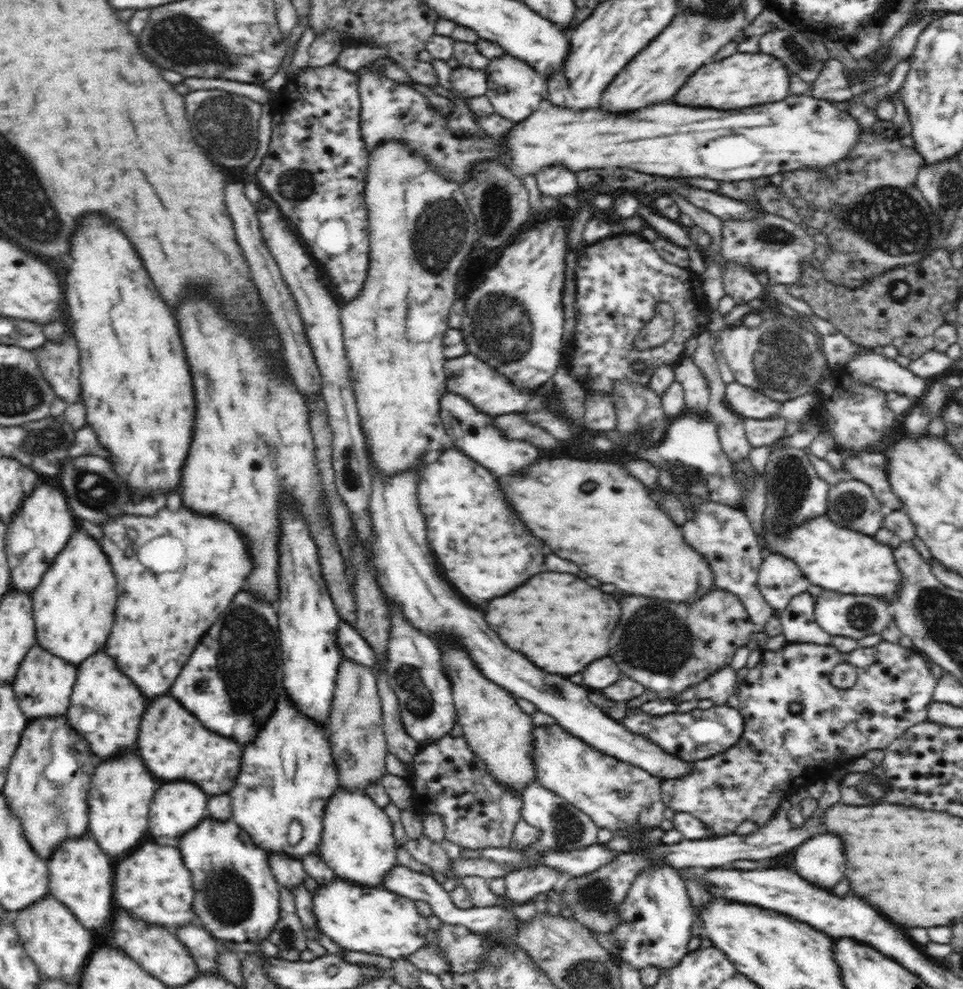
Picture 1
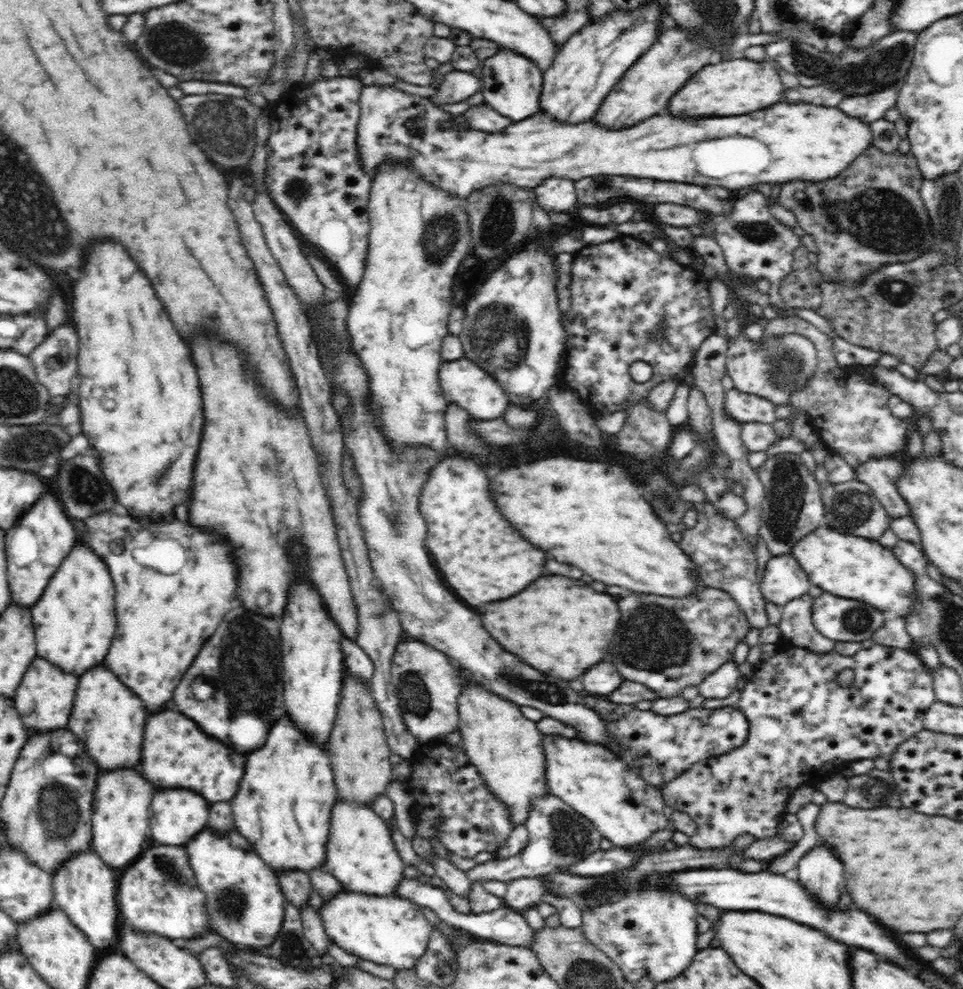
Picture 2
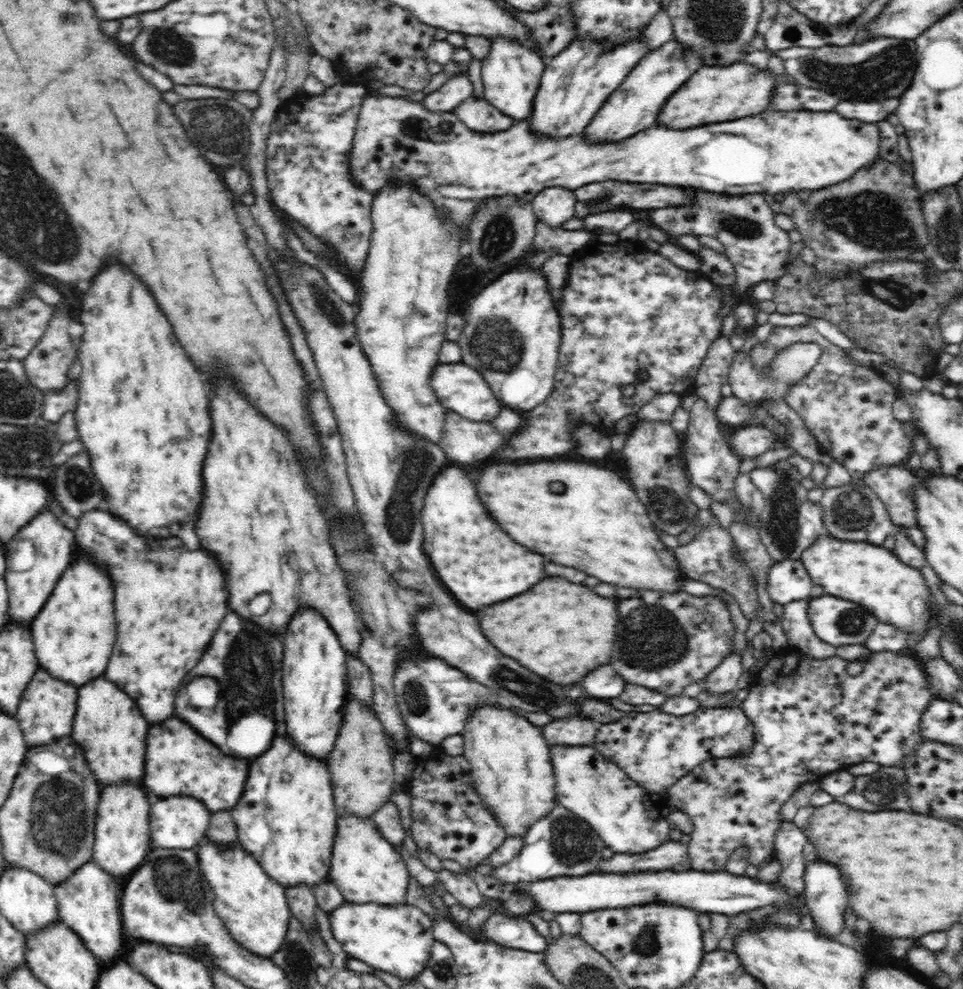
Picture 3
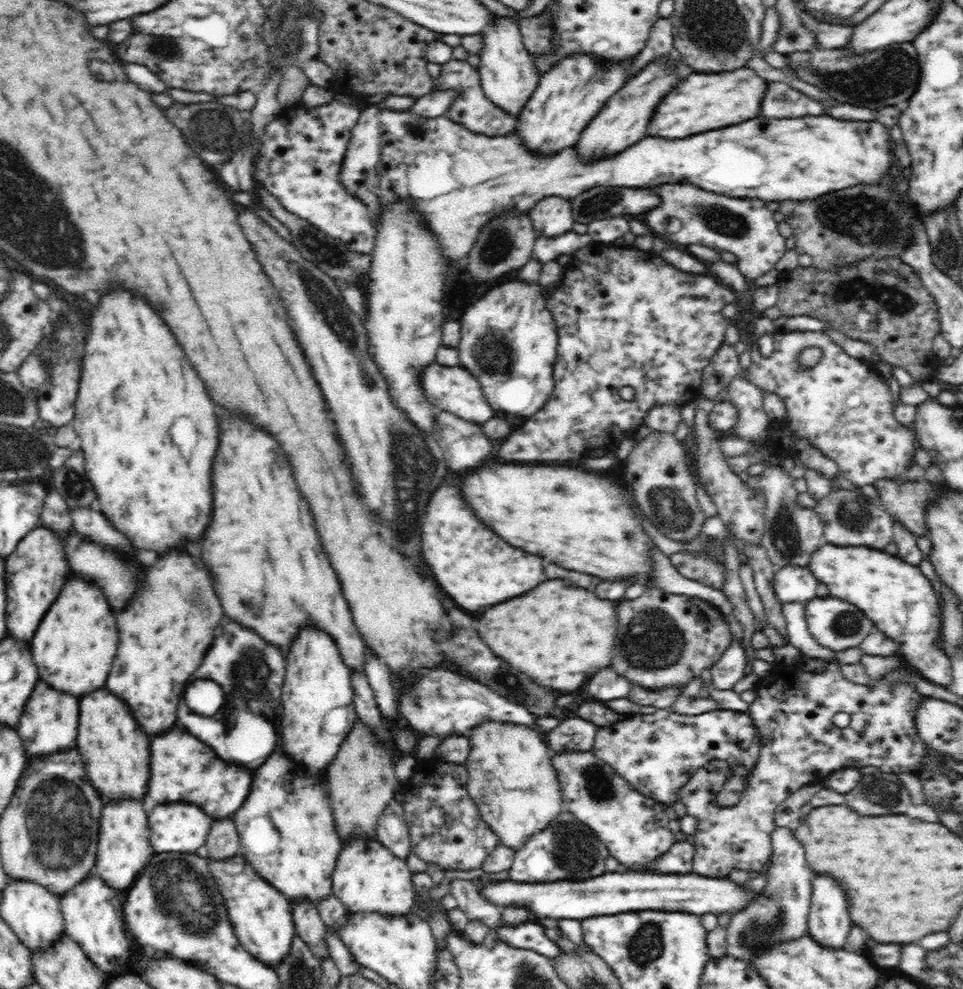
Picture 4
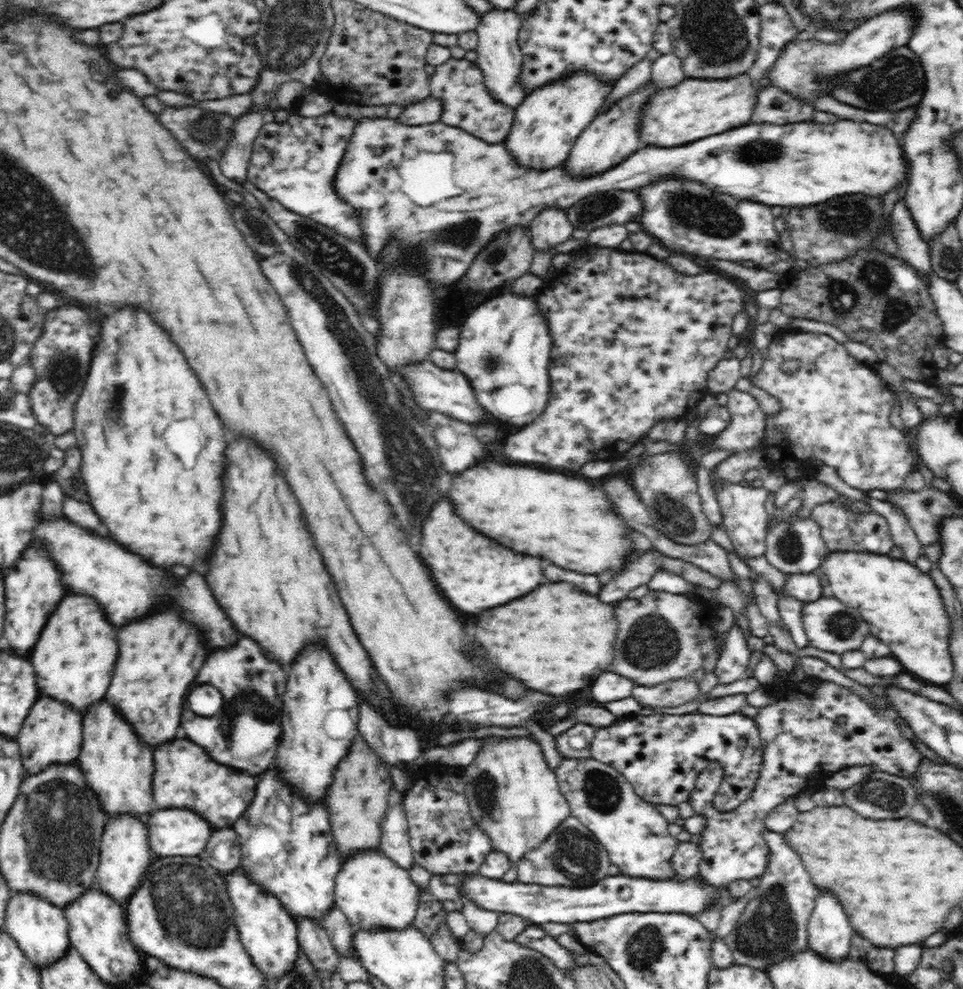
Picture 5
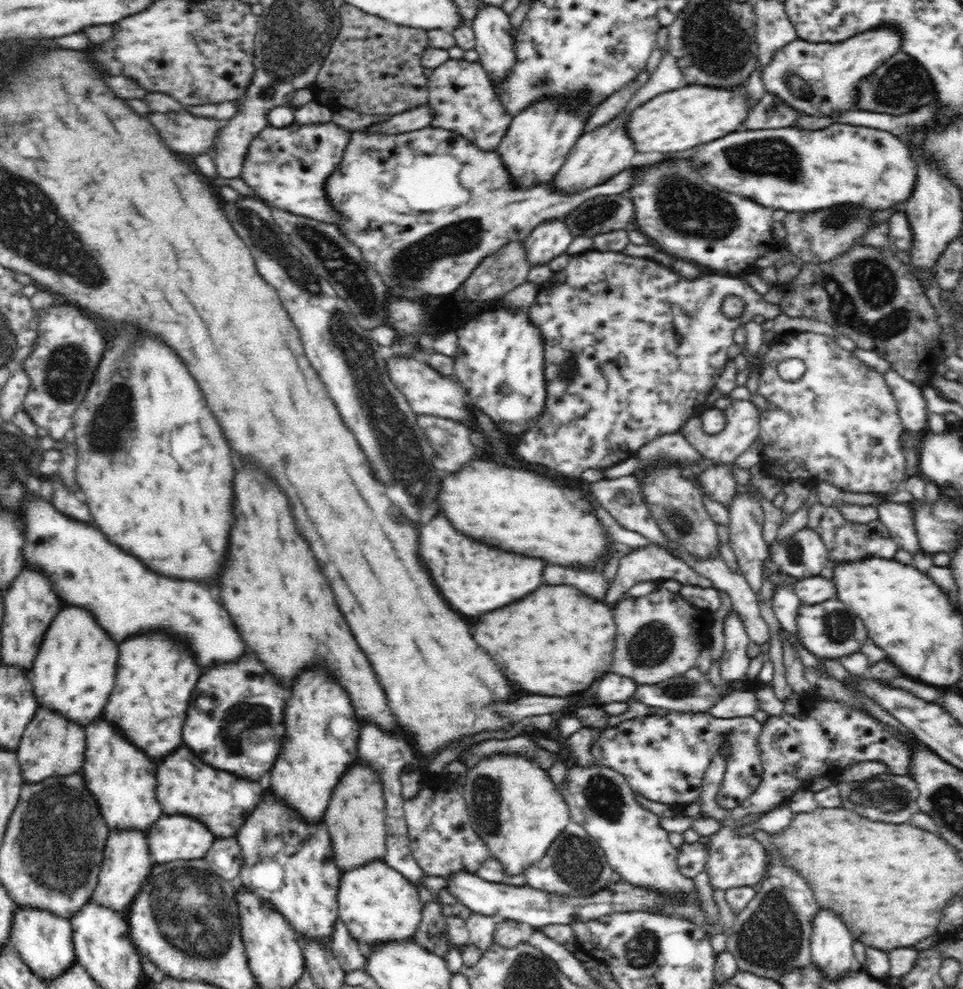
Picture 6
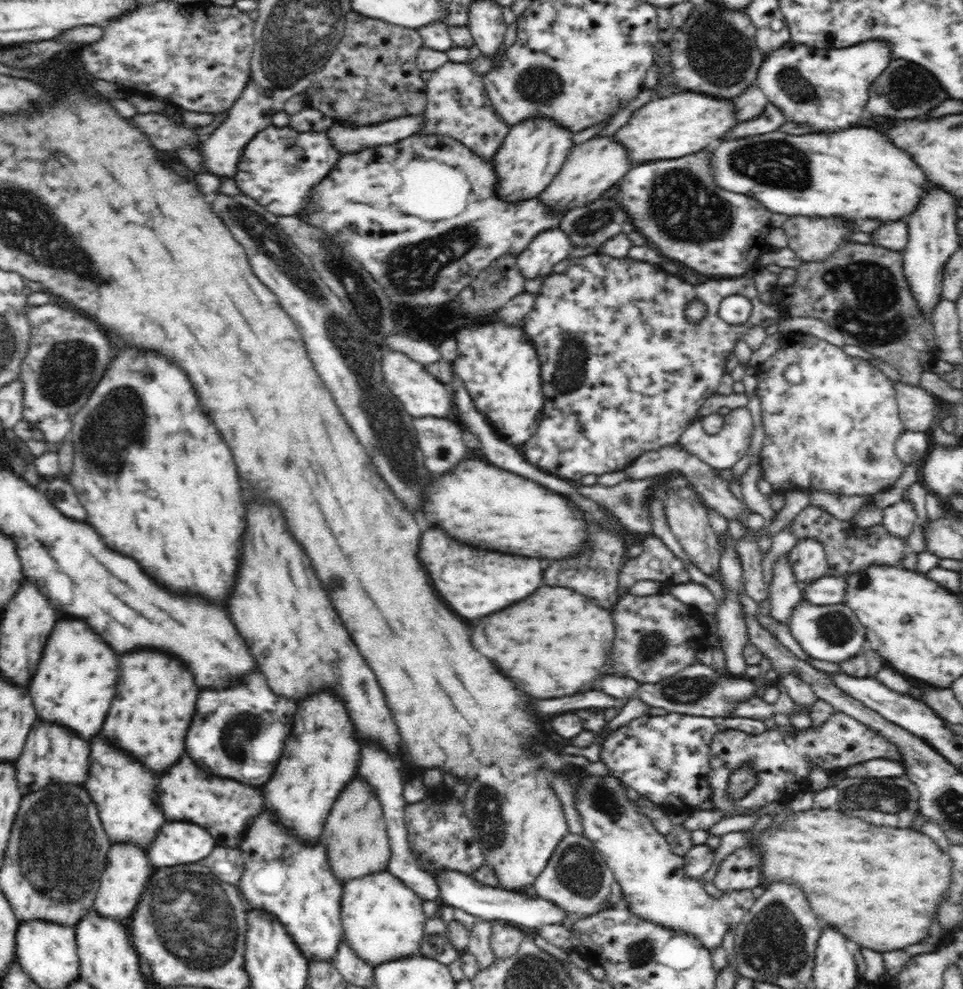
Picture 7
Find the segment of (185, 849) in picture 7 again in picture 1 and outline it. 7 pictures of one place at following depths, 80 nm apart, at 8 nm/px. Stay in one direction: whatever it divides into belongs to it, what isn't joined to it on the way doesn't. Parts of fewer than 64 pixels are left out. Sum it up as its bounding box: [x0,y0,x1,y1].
[148,780,209,838]

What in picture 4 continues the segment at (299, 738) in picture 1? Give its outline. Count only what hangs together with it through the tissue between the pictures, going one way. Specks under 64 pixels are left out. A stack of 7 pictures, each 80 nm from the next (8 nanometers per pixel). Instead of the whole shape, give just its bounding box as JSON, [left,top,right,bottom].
[232,744,343,906]

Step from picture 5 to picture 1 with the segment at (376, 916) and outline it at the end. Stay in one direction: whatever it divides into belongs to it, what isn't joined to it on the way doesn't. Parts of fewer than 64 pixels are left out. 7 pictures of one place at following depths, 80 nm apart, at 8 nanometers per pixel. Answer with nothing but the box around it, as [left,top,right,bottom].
[319,786,397,888]

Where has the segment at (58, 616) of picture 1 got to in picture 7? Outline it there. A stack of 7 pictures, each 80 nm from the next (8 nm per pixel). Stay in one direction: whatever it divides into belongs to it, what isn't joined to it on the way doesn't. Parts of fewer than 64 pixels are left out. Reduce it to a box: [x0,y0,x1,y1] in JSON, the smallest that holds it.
[28,618,118,743]

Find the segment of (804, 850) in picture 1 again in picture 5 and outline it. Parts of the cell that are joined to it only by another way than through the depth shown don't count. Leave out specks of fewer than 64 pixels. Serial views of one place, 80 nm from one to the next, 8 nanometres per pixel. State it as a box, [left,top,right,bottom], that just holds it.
[807,894,854,960]

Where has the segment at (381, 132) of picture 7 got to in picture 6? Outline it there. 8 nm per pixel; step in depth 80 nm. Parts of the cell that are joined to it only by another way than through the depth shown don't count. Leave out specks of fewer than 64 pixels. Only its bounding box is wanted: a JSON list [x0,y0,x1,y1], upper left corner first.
[370,104,433,134]

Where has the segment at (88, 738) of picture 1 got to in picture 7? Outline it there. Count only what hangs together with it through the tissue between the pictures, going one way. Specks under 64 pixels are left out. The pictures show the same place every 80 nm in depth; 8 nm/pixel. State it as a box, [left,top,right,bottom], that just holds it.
[84,736,167,852]

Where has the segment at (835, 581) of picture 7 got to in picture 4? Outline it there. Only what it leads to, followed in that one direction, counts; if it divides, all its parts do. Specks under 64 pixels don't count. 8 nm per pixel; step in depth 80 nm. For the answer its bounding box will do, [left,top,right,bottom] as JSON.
[774,566,818,603]

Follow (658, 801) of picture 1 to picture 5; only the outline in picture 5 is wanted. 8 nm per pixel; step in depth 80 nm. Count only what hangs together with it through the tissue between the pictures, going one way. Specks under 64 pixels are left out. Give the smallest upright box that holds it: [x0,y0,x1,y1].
[555,757,681,881]

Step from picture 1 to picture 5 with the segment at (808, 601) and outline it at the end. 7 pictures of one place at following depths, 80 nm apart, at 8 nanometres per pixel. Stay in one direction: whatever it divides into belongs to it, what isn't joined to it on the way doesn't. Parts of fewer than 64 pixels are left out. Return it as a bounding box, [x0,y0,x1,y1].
[777,591,809,649]

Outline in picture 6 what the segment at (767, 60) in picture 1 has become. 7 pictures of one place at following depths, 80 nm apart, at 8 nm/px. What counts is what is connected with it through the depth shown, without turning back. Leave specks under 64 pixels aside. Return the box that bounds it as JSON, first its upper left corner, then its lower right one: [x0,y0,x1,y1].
[627,84,749,157]

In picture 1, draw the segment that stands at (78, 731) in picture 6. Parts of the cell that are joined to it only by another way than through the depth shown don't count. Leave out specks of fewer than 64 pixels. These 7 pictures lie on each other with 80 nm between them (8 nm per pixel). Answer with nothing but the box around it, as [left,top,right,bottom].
[13,644,77,721]

